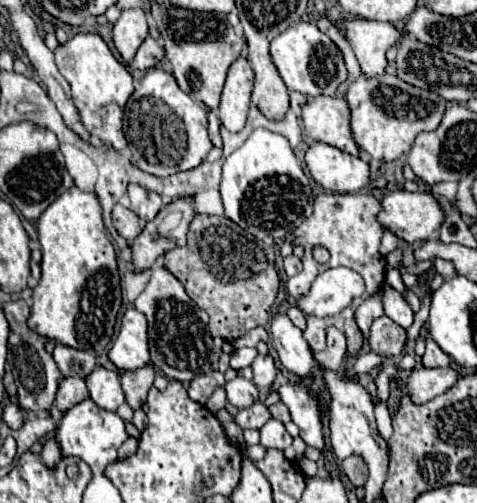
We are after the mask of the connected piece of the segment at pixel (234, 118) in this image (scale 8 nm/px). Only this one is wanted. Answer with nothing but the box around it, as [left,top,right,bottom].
[218,57,254,133]

